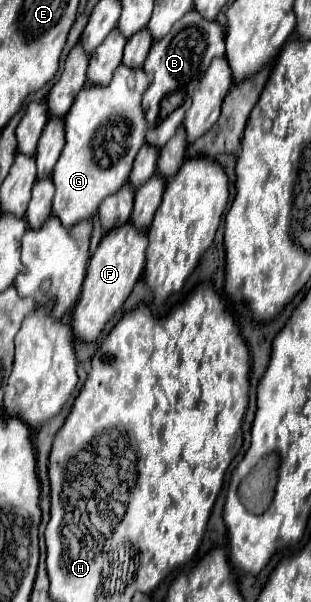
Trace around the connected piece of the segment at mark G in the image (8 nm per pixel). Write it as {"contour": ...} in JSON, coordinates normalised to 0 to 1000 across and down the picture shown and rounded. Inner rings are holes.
{"contour":[[[386,106],[367,120],[367,130],[347,143],[296,143],[277,140],[257,156],[244,159],[232,179],[206,193],[212,206],[212,243],[193,256],[193,266],[180,269],[167,286],[167,302],[180,309],[167,336],[167,354],[193,362],[199,375],[244,375],[244,369],[283,365],[309,355],[322,336],[367,322],[418,292],[431,262],[444,249],[463,243],[463,223],[469,223],[469,203],[463,186],[450,179],[463,150],[476,146],[476,123],[463,123],[457,113],[412,113]],[[379,196],[399,196],[418,203],[418,229],[399,239],[399,249],[386,259],[322,259],[309,266],[296,249],[296,229],[309,219],[347,203],[367,203]]]}

